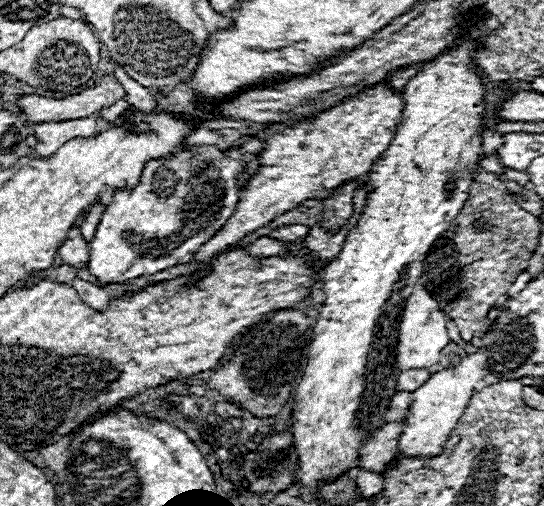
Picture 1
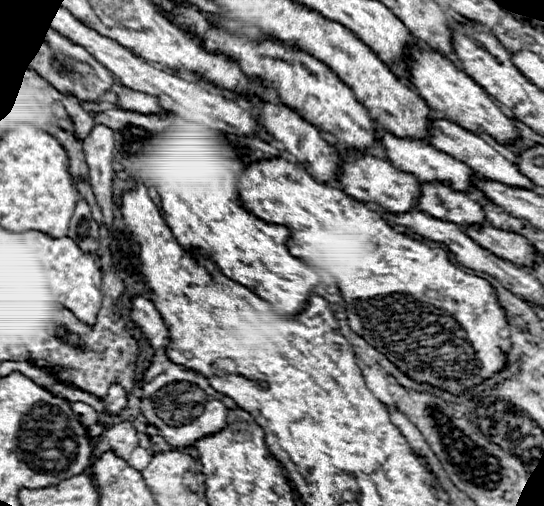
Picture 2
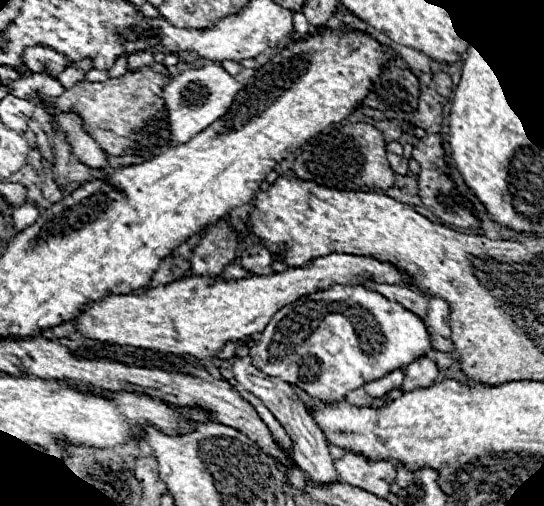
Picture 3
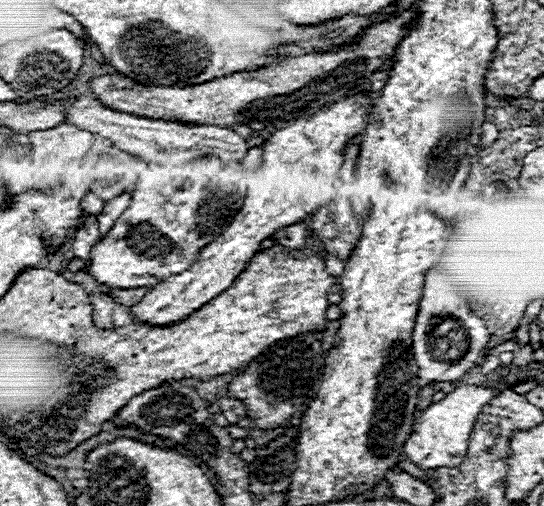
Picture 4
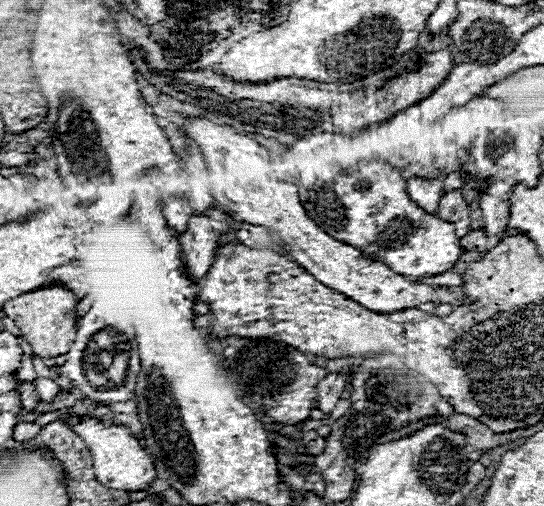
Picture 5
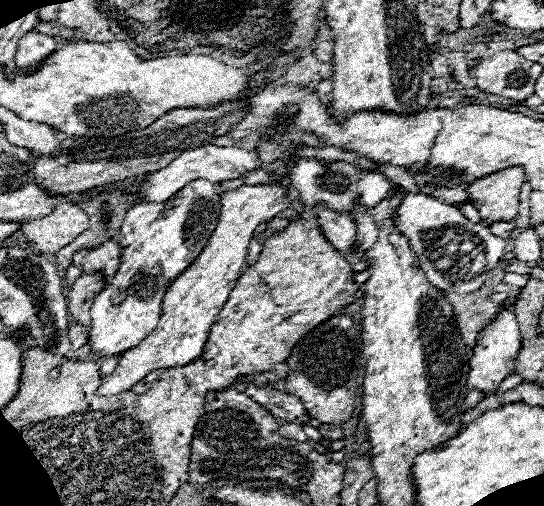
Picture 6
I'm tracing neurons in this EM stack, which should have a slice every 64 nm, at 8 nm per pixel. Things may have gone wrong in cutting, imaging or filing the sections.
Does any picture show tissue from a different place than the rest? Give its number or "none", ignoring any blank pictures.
2

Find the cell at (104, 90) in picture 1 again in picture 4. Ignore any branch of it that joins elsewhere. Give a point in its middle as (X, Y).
(22, 118)

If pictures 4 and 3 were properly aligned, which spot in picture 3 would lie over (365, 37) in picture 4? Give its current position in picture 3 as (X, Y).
(55, 367)

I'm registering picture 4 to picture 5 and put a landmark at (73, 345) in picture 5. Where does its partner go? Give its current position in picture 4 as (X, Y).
(480, 322)

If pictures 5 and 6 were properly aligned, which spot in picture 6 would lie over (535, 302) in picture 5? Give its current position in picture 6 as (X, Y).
(52, 424)

